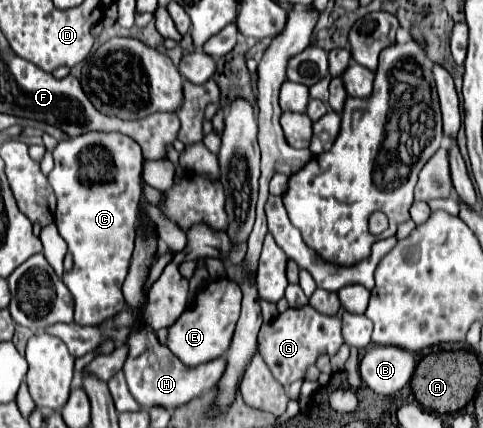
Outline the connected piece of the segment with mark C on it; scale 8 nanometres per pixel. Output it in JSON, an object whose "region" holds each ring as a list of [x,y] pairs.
{"region":[[[89,131],[61,141],[53,159],[55,169],[49,173],[49,185],[57,197],[55,223],[73,255],[73,269],[63,273],[63,283],[75,299],[75,323],[101,325],[125,309],[121,285],[135,241],[133,229],[141,199],[141,147],[123,133]]]}

